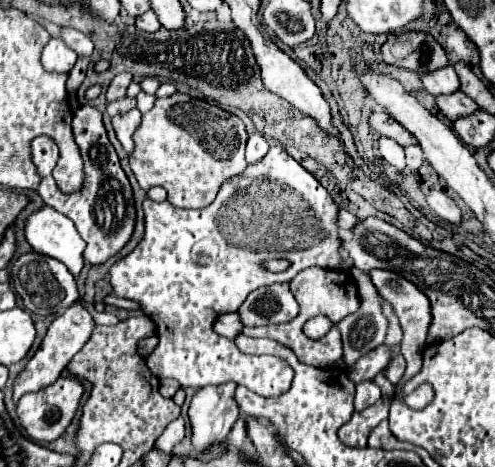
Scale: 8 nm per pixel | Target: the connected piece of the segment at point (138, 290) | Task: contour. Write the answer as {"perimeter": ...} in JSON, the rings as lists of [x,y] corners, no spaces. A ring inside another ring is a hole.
{"perimeter":[[[272,146],[260,162],[250,164],[242,174],[226,180],[210,206],[200,210],[180,210],[168,200],[152,202],[146,198],[142,208],[144,238],[128,256],[120,258],[110,268],[110,284],[116,296],[140,302],[142,312],[156,322],[156,336],[160,338],[160,344],[146,358],[150,372],[156,378],[174,378],[182,384],[182,388],[204,388],[214,382],[236,382],[260,396],[284,394],[294,378],[290,364],[276,356],[242,354],[232,340],[214,334],[212,326],[218,316],[236,312],[252,290],[274,282],[290,282],[304,268],[320,266],[350,272],[350,262],[340,256],[338,204],[332,200],[326,188],[282,146]],[[276,258],[288,260],[290,268],[284,272],[268,272],[262,268],[264,262]]]}

